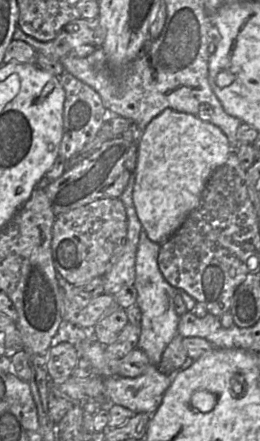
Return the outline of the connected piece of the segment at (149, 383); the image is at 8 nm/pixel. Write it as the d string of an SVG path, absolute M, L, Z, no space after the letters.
M149 366L146 371L135 378L109 376L103 378L105 397L112 405L120 405L129 409L133 414L154 414L161 404L163 395L171 384L172 376L165 375L156 366Z

